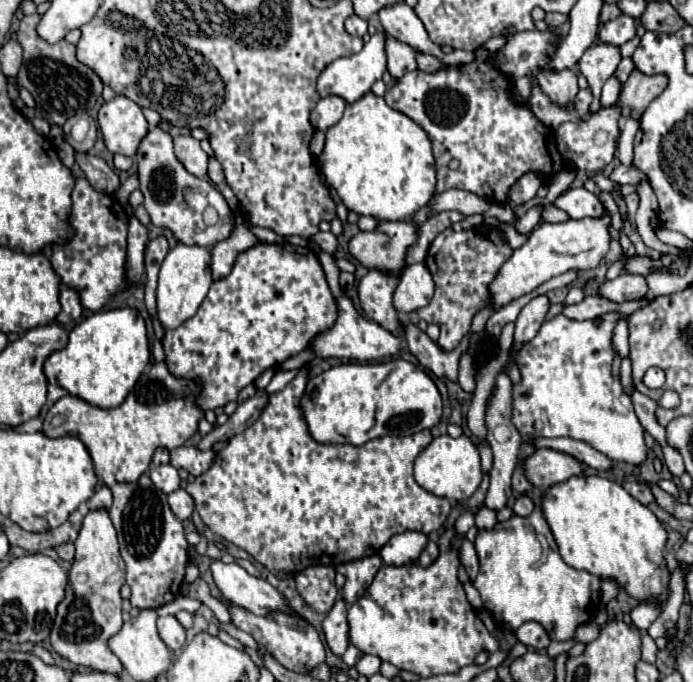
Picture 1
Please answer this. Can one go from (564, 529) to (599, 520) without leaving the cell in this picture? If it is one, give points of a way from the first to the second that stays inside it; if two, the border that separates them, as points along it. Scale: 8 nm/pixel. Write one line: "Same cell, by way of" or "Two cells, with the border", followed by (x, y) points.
Same cell, by way of (585, 524)

